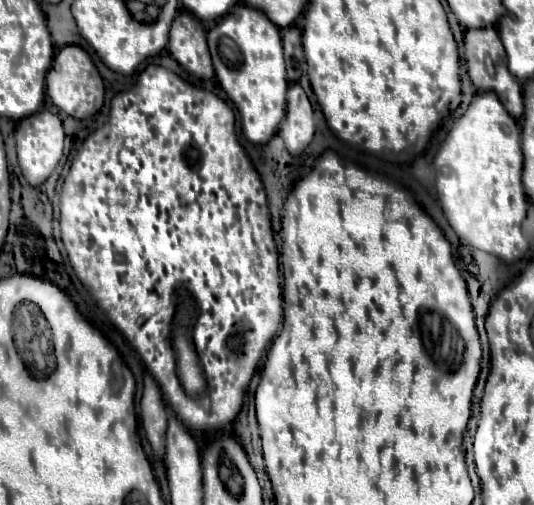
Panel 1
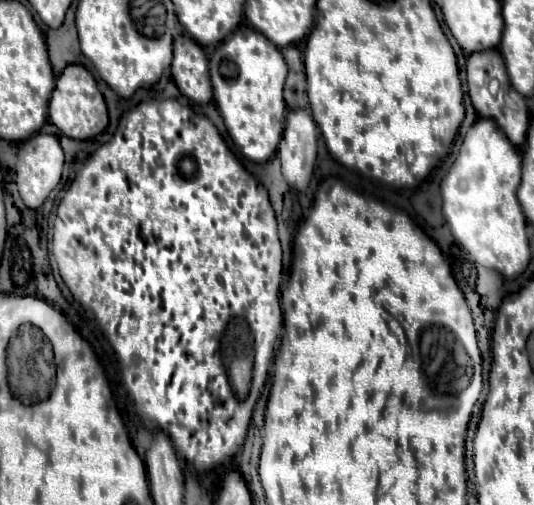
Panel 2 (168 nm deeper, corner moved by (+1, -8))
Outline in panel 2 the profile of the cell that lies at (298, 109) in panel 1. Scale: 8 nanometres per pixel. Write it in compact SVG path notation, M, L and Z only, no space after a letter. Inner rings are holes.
M287 112L277 158L281 160L281 172L285 182L293 190L305 192L313 176L317 158L317 126L311 112Z

